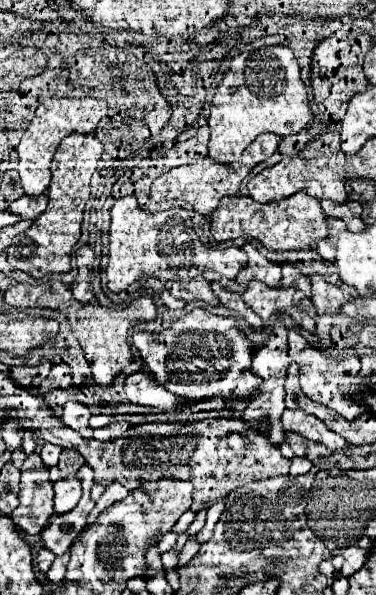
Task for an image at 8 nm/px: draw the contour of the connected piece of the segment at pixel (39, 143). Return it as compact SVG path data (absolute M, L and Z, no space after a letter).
M48 98L44 100L36 116L32 118L26 134L22 136L18 144L18 156L20 156L20 180L22 188L28 196L40 196L50 186L50 162L54 158L56 148L60 146L62 138L68 134L94 134L98 122L108 114L108 106L102 100L96 98Z

